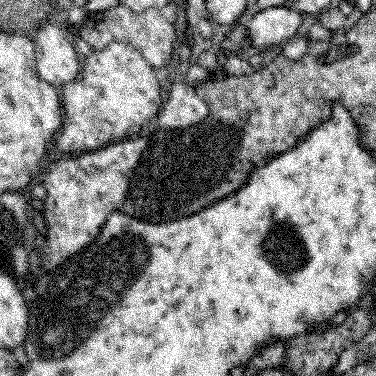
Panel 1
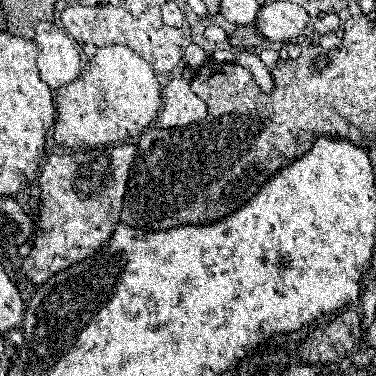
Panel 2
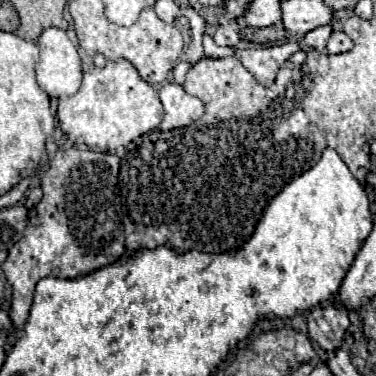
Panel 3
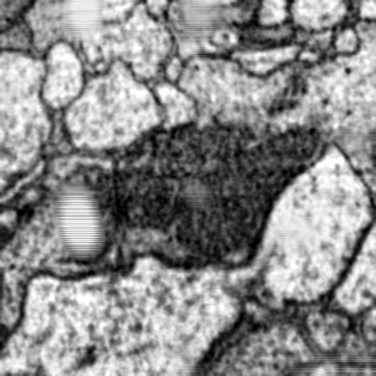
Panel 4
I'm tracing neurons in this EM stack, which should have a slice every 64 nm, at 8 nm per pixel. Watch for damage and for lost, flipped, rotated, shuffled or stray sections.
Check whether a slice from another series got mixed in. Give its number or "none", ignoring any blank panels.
none

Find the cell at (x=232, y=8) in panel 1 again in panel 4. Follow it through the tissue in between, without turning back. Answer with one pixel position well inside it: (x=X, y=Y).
(x=273, y=10)

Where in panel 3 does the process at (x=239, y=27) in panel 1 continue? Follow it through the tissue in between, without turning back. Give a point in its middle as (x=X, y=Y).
(x=273, y=34)

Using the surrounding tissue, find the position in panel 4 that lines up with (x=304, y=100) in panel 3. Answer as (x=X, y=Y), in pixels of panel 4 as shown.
(x=305, y=97)

